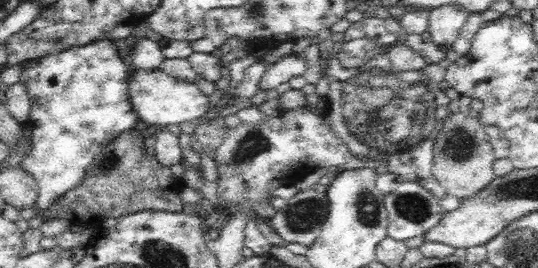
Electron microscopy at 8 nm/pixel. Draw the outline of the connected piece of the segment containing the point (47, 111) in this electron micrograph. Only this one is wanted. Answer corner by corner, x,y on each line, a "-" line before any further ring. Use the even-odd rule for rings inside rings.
108,37
102,38
101,40
93,41
92,43
86,44
82,47
69,47
67,50
53,55
35,57
34,59
23,61
21,63
21,68
23,68
23,70
21,71
19,80
23,84
26,84
26,89
30,96
31,108
29,121
25,123
30,137
30,151
20,162
20,169
31,174
31,177
39,186
40,194
34,209
37,214
41,214
42,211
48,210
52,206
55,206
67,191
73,190
73,188
76,188
84,180
84,177
94,163
95,156
102,154
107,144
113,141
115,136
119,136
122,132
135,128
135,124
137,124
140,120
135,114
135,111
133,111
131,101
128,97
129,83
127,83
127,80
129,80
132,67
119,57
119,49
117,49
117,45
115,45
113,39
109,39

